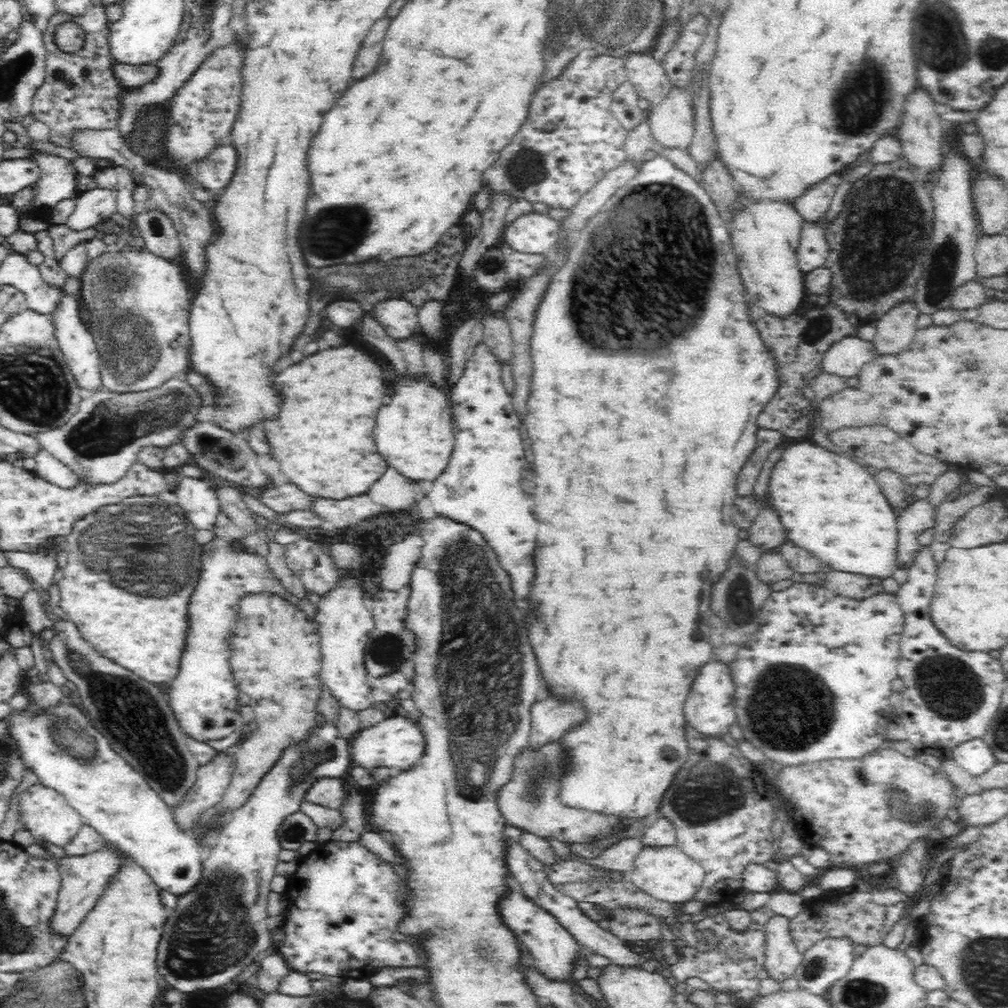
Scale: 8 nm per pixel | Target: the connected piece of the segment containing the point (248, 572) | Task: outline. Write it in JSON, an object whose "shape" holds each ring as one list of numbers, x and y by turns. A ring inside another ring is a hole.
{"shape":[[229,529,224,535,215,534,215,536,204,537,201,540,200,584,196,584,196,596,192,596,192,640,188,640,188,652,184,652,184,664,180,668,180,676,172,680,172,684,168,686,168,690,164,688,164,692,183,730,196,740,216,744,221,738,230,736,232,732,248,730,238,712,240,704,236,700,240,692,236,688,236,682,232,680,232,674,228,668,228,646,224,644,224,636,228,636,228,628,232,628,232,614,236,614,232,610,238,608,238,601,246,593,267,591,284,596,284,599,294,604,298,604,298,600,288,590,285,590,273,575,265,557,240,550,235,546,236,543,242,545,239,533]]}

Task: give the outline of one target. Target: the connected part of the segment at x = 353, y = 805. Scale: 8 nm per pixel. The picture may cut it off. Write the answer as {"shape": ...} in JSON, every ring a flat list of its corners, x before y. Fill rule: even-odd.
{"shape":[[357,789,356,791,354,791,350,796,349,799,347,800,347,803,344,803,342,807,339,808,339,810,341,810,343,812,343,815,345,816,345,823,343,824,343,827,341,829,338,829,337,831,334,831,333,833,330,833,327,836,324,836,322,838,322,840,324,840,324,838,327,838,329,840,332,841,341,841,344,843,349,843,349,842,361,842,361,834,368,830,368,826,367,826,367,810,366,808,362,808,362,804,364,804,364,798,362,798,362,794,360,794,360,792,364,792,363,791,359,791,359,789]]}

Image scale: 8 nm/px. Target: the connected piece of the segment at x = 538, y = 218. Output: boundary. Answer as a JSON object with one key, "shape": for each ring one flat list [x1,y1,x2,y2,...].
{"shape":[[538,207,507,224,501,240,518,252,545,255,560,242,560,238,560,222]]}

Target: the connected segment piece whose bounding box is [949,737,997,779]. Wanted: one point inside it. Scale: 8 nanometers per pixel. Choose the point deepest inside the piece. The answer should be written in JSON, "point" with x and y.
{"point":[975,756]}

